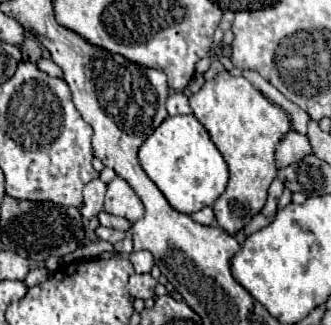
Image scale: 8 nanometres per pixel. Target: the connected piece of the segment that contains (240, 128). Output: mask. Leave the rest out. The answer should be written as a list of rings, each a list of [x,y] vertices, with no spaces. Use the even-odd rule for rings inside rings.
[[[222,71],[216,79],[206,81],[202,89],[190,95],[190,107],[194,117],[206,127],[212,143],[218,147],[230,169],[230,181],[226,191],[212,205],[216,221],[228,233],[240,231],[266,203],[266,191],[276,179],[274,149],[278,141],[290,131],[290,119],[282,107],[266,99],[244,77]]]

